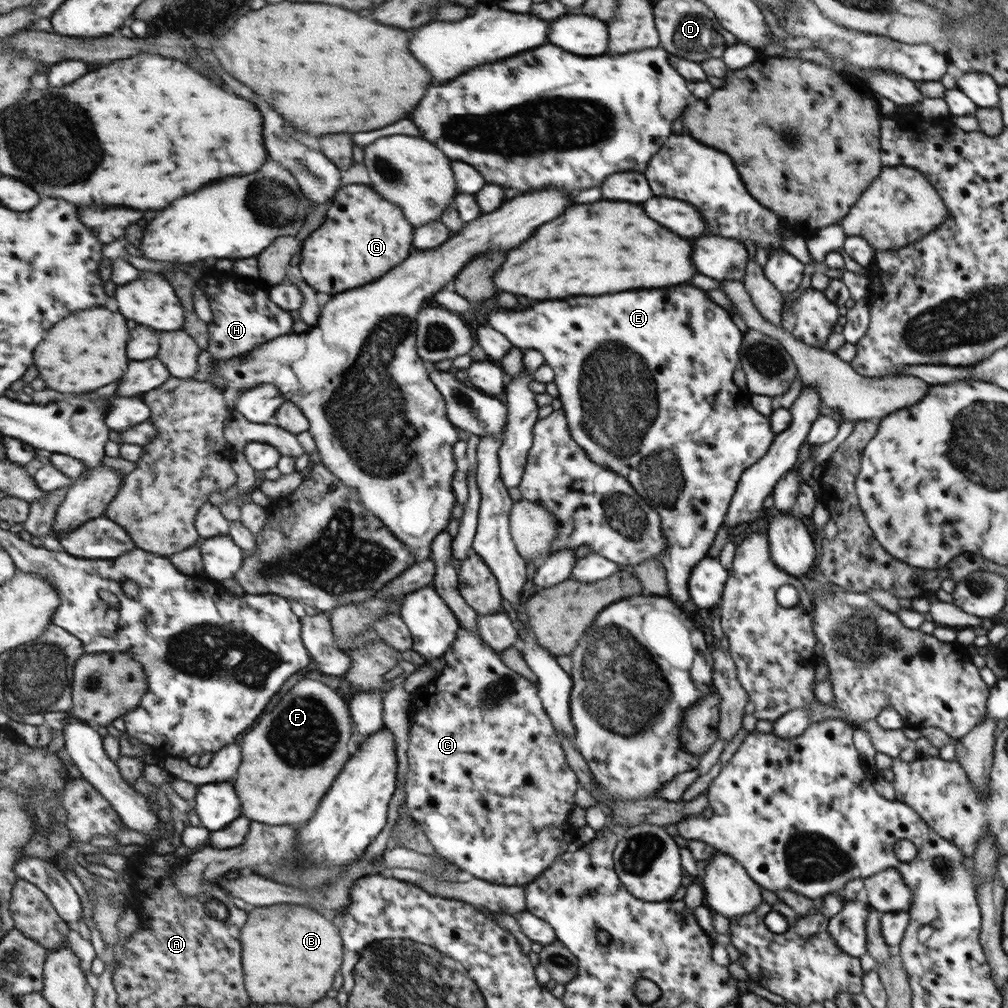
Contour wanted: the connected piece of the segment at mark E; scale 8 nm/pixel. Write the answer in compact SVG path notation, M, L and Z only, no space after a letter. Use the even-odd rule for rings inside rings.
M679 284L679 288L651 288L651 290L633 290L633 292L615 292L615 294L603 294L603 296L571 296L563 300L551 300L551 302L536 301L537 304L527 306L525 310L493 309L484 314L485 325L500 332L513 347L518 349L538 350L544 363L554 372L553 384L557 388L557 396L561 402L561 410L567 424L569 437L584 450L587 459L595 464L603 464L604 468L611 468L619 476L627 481L637 490L640 497L643 497L651 508L658 512L660 523L662 524L662 535L667 542L667 549L662 554L664 571L666 572L666 585L669 594L668 598L675 600L679 608L685 606L687 600L691 600L688 592L690 572L693 566L703 557L707 556L709 547L716 535L717 529L722 526L726 518L730 500L741 482L742 473L747 468L758 463L762 456L773 445L773 430L770 429L768 417L763 416L753 406L749 406L749 394L737 388L731 382L731 372L735 368L737 352L741 346L741 332L737 326L731 322L729 314L713 304L706 295L706 291L695 288L693 284ZM659 452L669 452L671 458L665 458L665 470L663 470L663 458L659 458Z

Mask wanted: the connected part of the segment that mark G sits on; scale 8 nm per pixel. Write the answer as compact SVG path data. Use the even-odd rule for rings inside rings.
M363 184L342 186L343 188L337 192L333 206L327 210L327 222L307 238L301 262L297 267L298 274L303 276L303 280L311 288L332 296L373 282L379 276L383 276L389 268L403 262L413 250L415 229L408 220L403 218L401 210L395 204L383 200L383 197L373 192L369 186L363 186Z

